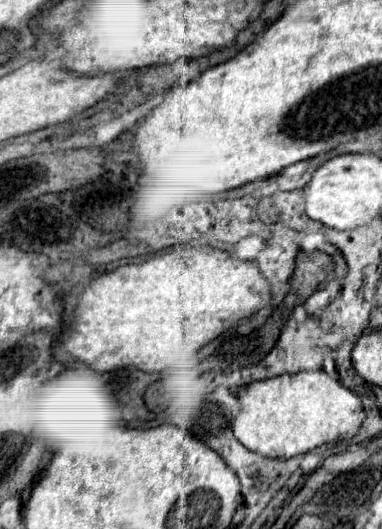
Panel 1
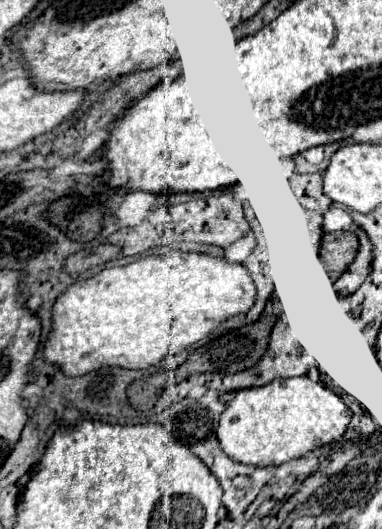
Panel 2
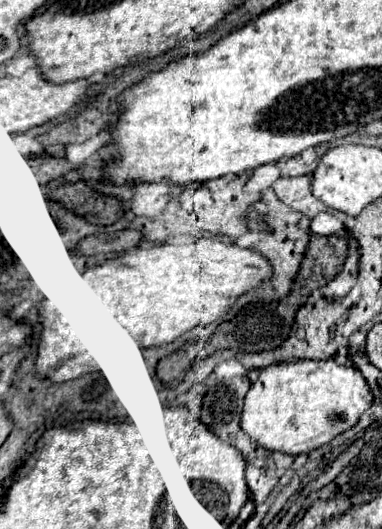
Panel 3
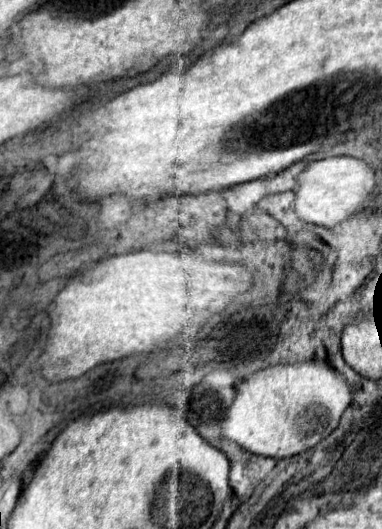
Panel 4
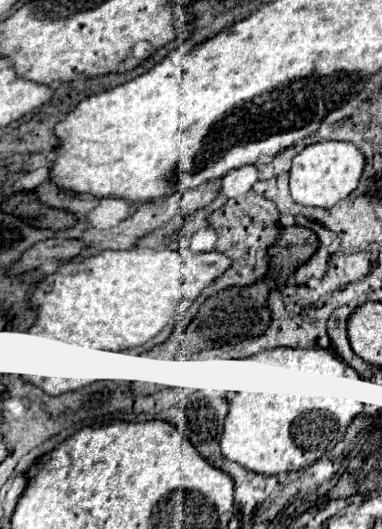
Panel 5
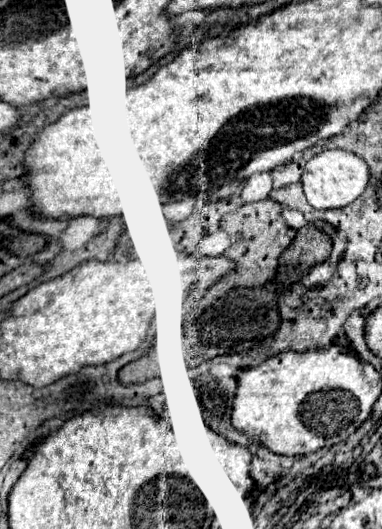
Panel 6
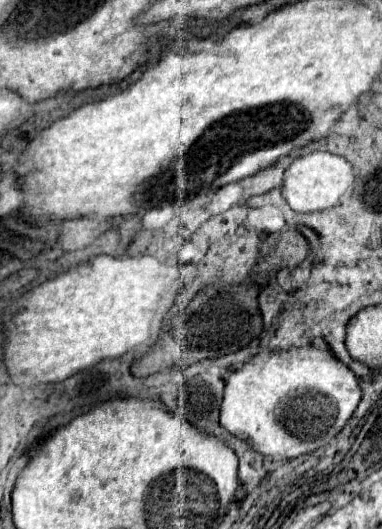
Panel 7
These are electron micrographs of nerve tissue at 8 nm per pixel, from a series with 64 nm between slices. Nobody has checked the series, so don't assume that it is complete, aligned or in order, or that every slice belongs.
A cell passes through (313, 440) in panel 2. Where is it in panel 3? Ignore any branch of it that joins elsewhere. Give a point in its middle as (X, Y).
(298, 408)

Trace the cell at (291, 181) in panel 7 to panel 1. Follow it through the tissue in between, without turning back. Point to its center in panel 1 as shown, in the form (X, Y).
(350, 191)

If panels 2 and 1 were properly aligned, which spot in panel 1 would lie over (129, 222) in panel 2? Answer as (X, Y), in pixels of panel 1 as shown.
(143, 219)

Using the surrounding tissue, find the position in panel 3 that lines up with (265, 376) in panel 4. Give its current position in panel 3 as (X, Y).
(278, 365)

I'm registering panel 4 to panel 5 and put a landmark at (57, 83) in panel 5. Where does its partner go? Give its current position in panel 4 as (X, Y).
(62, 92)

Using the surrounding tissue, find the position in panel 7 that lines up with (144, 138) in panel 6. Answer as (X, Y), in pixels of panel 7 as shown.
(127, 143)

